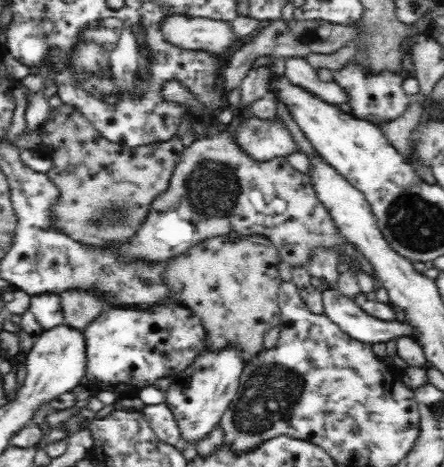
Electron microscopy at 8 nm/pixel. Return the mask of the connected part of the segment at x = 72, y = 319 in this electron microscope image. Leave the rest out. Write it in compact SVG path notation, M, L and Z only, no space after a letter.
M86 293L60 294L63 312L63 325L74 330L83 331L102 310L106 310L103 304Z

